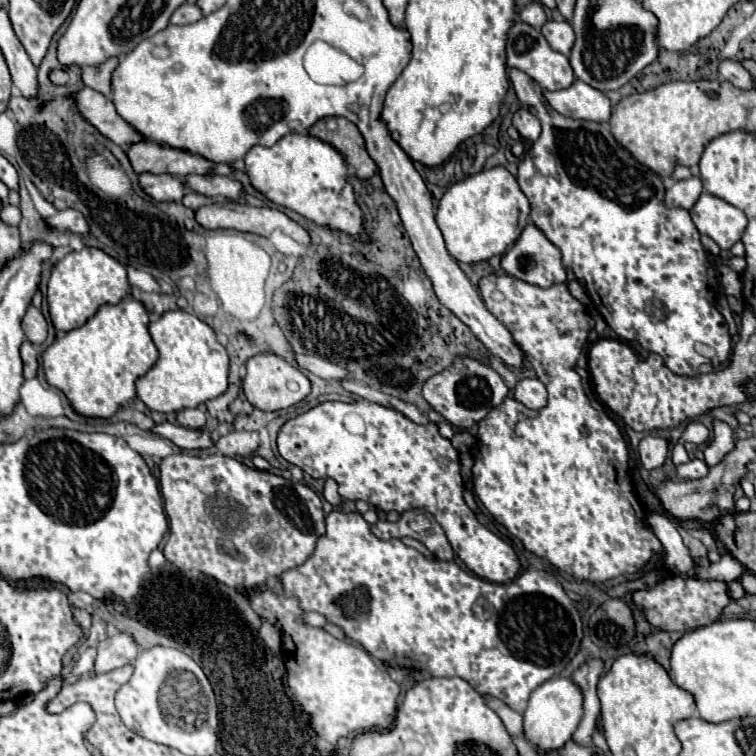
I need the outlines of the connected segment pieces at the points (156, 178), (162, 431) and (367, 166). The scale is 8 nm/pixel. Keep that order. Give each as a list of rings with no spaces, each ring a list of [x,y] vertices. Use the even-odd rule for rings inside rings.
[[[144,172],[140,176],[142,188],[154,198],[154,200],[174,200],[180,202],[186,194],[186,182],[174,174],[150,174]]]
[[[164,422],[164,424],[158,424],[154,428],[154,432],[172,440],[182,450],[204,450],[204,448],[210,448],[214,444],[208,430],[192,430],[192,428]]]
[[[340,116],[322,118],[312,126],[310,134],[332,144],[336,150],[340,150],[344,154],[344,158],[348,160],[348,164],[352,168],[356,168],[358,178],[370,178],[378,172],[376,162],[366,152],[360,130],[350,120],[340,118]]]

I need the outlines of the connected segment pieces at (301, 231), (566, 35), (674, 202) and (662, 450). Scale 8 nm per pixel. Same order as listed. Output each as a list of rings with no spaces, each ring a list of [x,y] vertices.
[[[214,202],[210,206],[202,206],[196,210],[196,220],[198,224],[202,224],[206,230],[216,230],[216,228],[230,228],[230,230],[238,230],[238,232],[252,232],[252,234],[260,234],[260,236],[270,236],[276,228],[284,230],[288,236],[292,236],[298,244],[302,246],[310,246],[310,234],[306,228],[302,228],[298,222],[290,220],[282,210],[278,208],[252,208],[252,206],[242,206],[236,202]]]
[[[548,20],[544,26],[542,26],[542,32],[544,32],[544,38],[548,40],[548,44],[568,56],[570,50],[572,50],[572,44],[574,44],[574,30],[570,26],[570,22],[554,22],[554,20]]]
[[[692,176],[692,178],[686,178],[686,180],[674,182],[674,186],[666,192],[664,202],[668,204],[668,208],[682,206],[682,208],[690,210],[700,194],[702,194],[702,180],[698,176]]]
[[[646,436],[640,442],[640,460],[642,460],[644,468],[648,468],[648,470],[660,468],[664,464],[666,456],[668,456],[668,438]]]

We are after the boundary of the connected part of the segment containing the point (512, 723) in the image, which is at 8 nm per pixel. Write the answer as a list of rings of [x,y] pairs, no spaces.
[[[484,696],[486,704],[502,718],[506,730],[512,734],[512,736],[524,736],[524,726],[522,726],[522,714],[512,710],[510,706],[506,706],[502,700],[494,698],[494,696]]]

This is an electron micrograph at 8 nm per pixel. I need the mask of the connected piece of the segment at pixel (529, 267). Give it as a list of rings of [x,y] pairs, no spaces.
[[[528,224],[520,240],[506,250],[502,270],[542,288],[566,282],[560,250],[534,224]]]

